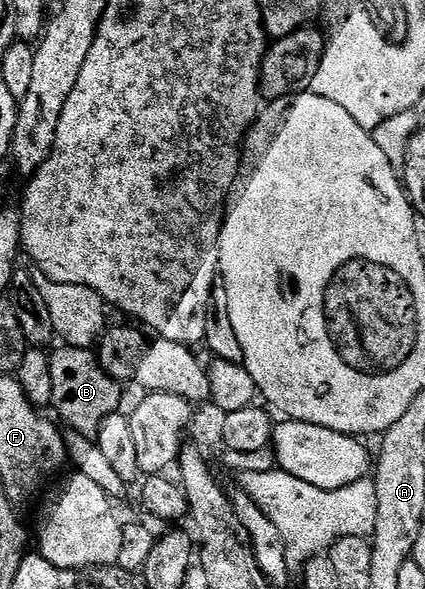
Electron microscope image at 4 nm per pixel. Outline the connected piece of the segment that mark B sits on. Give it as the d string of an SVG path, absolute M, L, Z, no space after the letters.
M61 347L50 355L52 384L54 384L53 408L64 420L72 423L81 434L94 435L108 415L119 412L122 393L119 382L102 367L95 350Z

